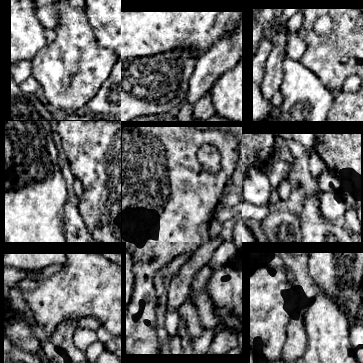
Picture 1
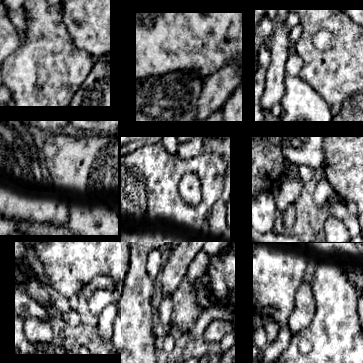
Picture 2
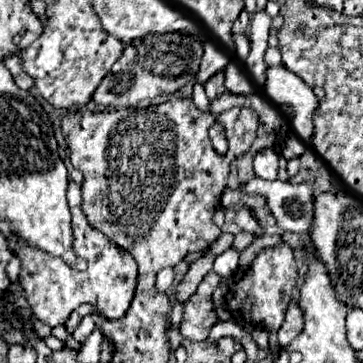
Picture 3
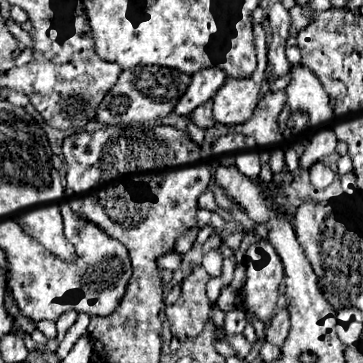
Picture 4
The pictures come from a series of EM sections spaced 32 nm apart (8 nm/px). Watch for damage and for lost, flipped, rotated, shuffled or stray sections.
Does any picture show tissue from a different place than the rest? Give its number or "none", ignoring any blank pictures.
none

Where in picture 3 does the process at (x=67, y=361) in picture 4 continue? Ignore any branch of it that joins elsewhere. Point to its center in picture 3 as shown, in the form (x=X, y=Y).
(x=89, y=354)

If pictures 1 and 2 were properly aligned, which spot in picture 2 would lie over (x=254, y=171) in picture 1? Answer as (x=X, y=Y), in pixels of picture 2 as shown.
(x=261, y=194)

